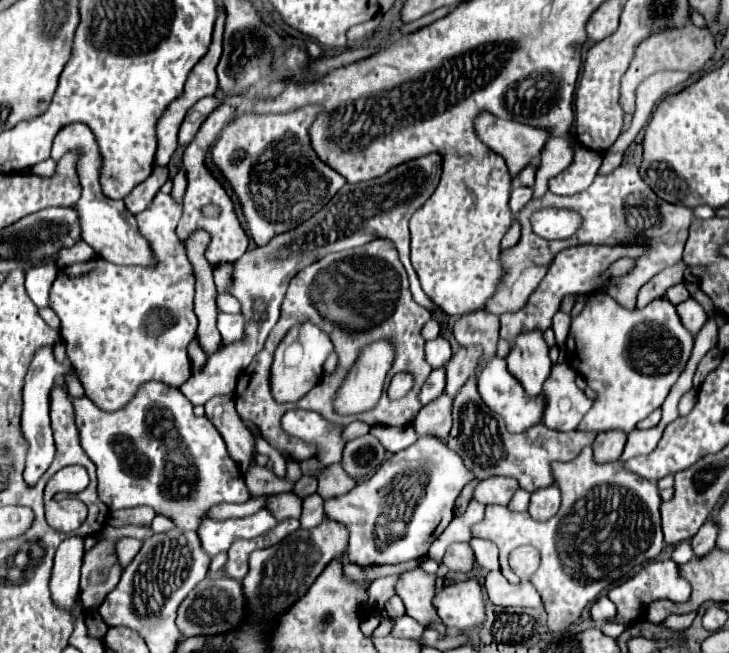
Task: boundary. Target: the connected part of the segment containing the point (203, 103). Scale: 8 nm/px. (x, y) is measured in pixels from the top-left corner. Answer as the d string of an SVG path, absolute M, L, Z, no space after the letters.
M204 97L204 99L200 99L200 101L188 111L186 119L182 121L180 133L178 133L178 143L180 143L182 147L186 147L186 145L194 139L194 135L196 135L196 131L200 129L202 121L204 121L204 119L208 117L208 113L214 111L218 105L220 105L220 103L218 103L214 97Z

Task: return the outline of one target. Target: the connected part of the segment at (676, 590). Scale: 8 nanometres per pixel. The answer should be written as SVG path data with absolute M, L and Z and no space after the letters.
M652 560L649 561L646 565L644 565L641 568L641 570L638 573L636 573L636 575L634 575L632 579L630 579L630 581L626 581L626 583L622 583L622 585L618 585L618 587L614 587L614 589L610 589L610 593L608 593L608 597L610 597L610 599L612 599L614 603L616 603L616 607L618 607L618 623L634 623L634 621L638 621L638 619L646 618L646 617L642 618L642 615L640 615L640 607L642 607L642 609L646 609L646 607L648 607L648 605L650 605L650 603L652 603L654 599L672 599L672 601L678 601L678 603L684 603L684 601L688 601L688 599L690 599L690 591L692 591L692 587L690 587L690 583L688 583L686 579L682 579L682 575L678 573L678 567L676 567L676 563L674 563L674 561L667 560L660 562L660 561Z

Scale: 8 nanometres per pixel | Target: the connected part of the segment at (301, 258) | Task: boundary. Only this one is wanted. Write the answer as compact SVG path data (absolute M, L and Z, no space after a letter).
M428 153L418 159L406 161L386 175L362 181L356 185L346 183L330 203L318 211L312 219L296 227L294 231L282 233L274 237L266 247L256 247L250 253L244 253L236 261L234 269L234 283L230 293L242 303L242 315L246 317L246 339L242 343L223 345L223 347L210 355L208 363L204 365L204 403L214 395L234 395L236 381L240 373L252 363L258 351L262 351L268 333L280 319L282 299L286 297L286 289L290 279L308 267L312 261L320 261L328 253L344 251L362 247L374 239L388 239L398 249L400 261L404 263L409 279L410 291L416 303L426 309L436 309L436 305L426 297L422 291L418 277L410 263L410 231L408 221L410 217L430 199L442 175L442 161L438 153Z

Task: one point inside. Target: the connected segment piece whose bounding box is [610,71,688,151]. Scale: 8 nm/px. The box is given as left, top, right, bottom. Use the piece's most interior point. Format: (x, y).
(657, 86)

